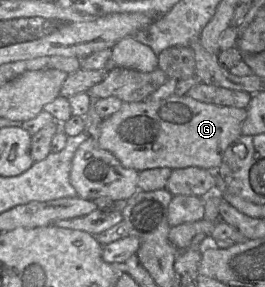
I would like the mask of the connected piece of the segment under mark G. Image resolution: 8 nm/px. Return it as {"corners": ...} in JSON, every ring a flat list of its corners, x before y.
{"corners":[[187,95,124,103,119,111,104,119,98,145,111,152,125,168,139,172,192,166,215,171,225,150,242,135,246,118,245,108,208,104]]}

